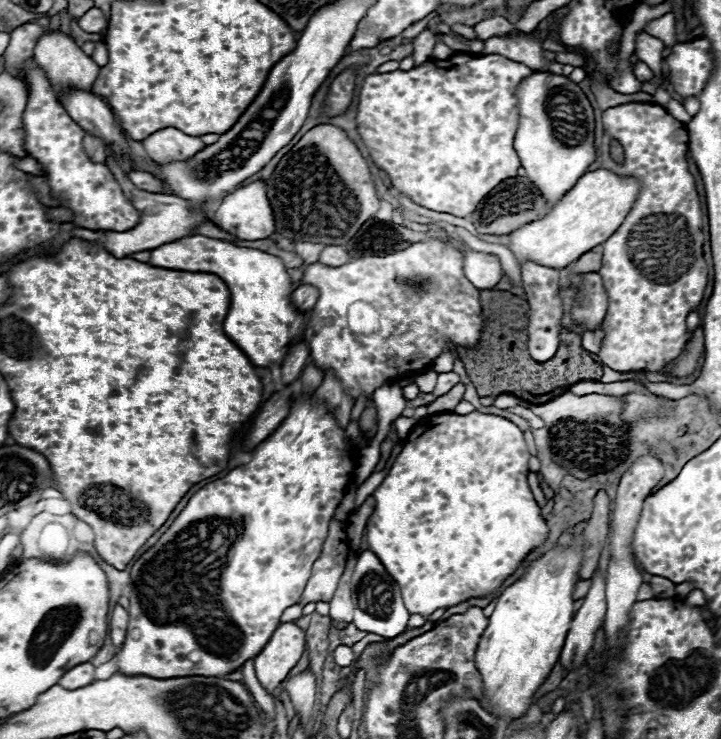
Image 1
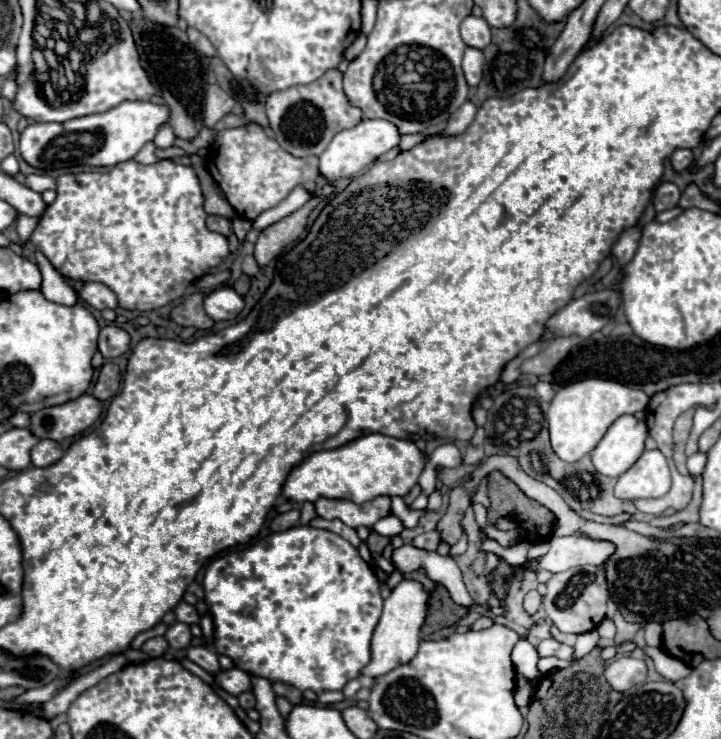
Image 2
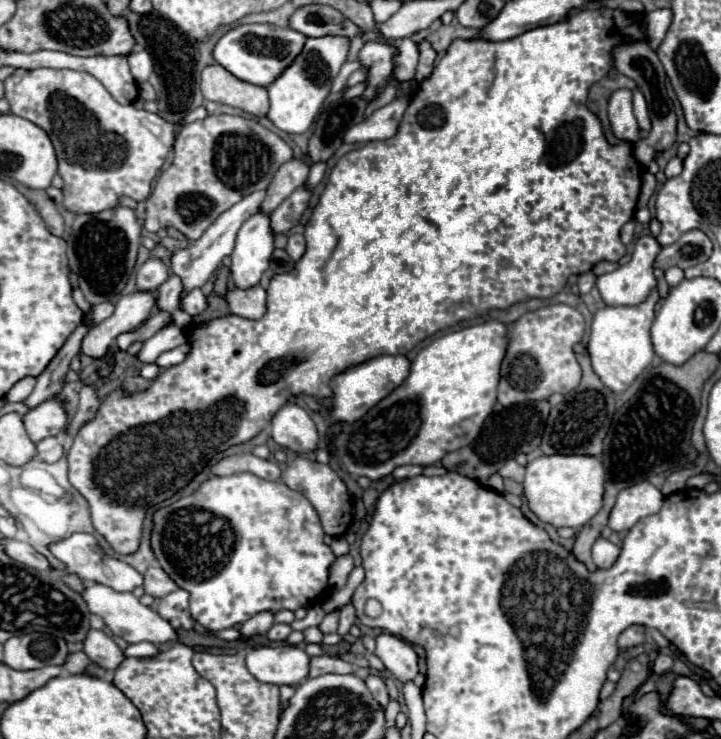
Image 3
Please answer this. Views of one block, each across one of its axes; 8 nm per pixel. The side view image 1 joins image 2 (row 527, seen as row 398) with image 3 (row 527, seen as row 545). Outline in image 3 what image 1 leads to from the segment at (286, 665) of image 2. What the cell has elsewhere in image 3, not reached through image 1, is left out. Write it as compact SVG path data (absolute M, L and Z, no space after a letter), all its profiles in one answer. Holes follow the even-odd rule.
M242 472L242 474L234 474L234 476L214 476L210 480L206 480L198 492L194 492L192 496L180 498L178 502L160 508L154 514L154 532L152 532L152 550L160 562L160 566L166 570L166 574L184 590L190 592L190 612L194 616L194 620L198 624L202 624L204 628L218 632L224 628L232 628L238 626L242 622L246 622L248 618L252 618L254 614L260 612L280 612L280 610L298 610L298 608L310 608L314 604L318 604L318 600L322 602L324 596L328 596L328 578L330 578L330 568L336 560L334 552L330 550L330 546L324 544L324 528L320 524L320 518L314 510L314 506L306 500L306 496L302 492L290 490L286 484L280 482L268 482L262 480L250 472Z

